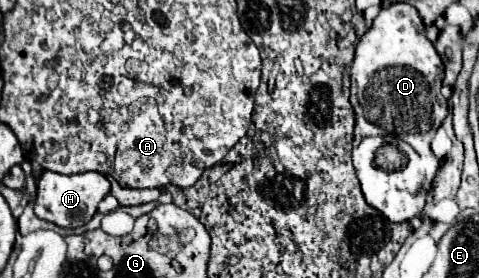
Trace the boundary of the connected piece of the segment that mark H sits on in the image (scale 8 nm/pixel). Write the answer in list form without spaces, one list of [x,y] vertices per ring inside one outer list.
[[[44,170],[36,188],[38,188],[34,200],[36,216],[50,220],[62,228],[70,228],[70,226],[76,228],[86,224],[94,216],[94,212],[98,210],[98,202],[110,192],[110,182],[100,172],[82,172],[82,174],[66,176],[66,174]]]

